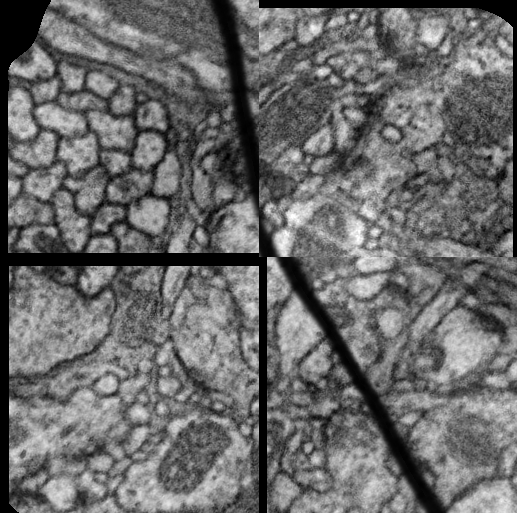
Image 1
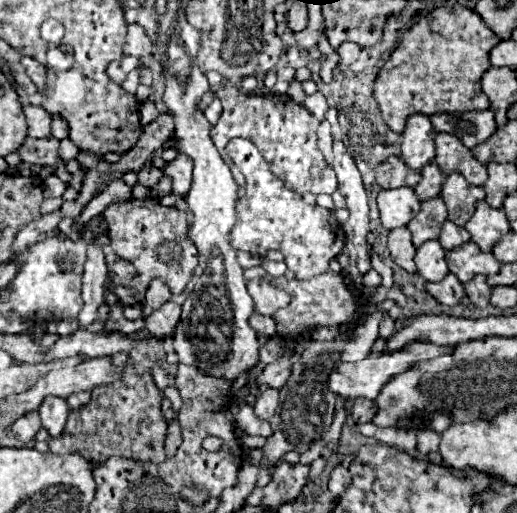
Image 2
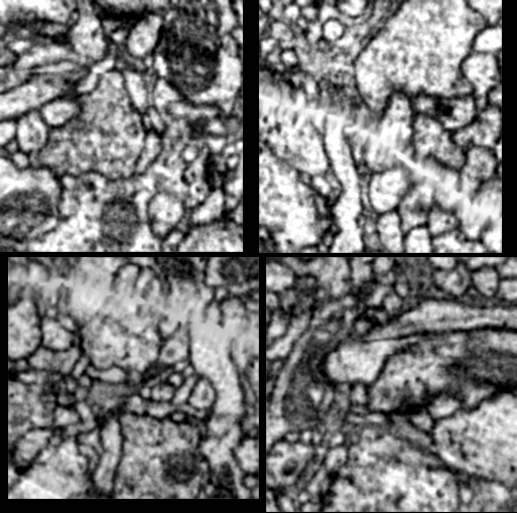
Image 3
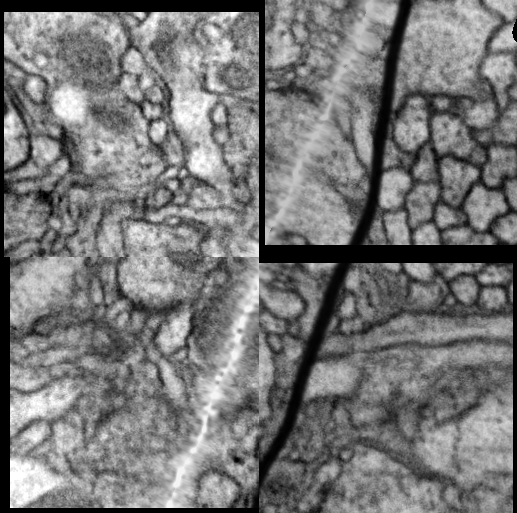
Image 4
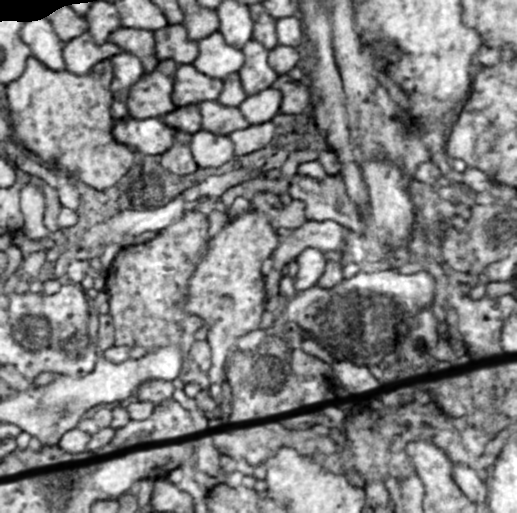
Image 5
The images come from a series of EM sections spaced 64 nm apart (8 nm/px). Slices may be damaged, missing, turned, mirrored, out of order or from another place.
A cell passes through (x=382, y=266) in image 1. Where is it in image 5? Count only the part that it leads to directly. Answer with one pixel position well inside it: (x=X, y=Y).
(x=361, y=381)

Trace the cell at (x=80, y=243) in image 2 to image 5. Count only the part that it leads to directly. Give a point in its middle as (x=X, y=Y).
(x=330, y=509)

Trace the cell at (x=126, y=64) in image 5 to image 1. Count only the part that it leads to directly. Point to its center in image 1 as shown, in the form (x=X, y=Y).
(x=45, y=243)

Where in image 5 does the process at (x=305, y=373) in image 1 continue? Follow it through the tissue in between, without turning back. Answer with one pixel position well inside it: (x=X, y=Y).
(x=200, y=351)

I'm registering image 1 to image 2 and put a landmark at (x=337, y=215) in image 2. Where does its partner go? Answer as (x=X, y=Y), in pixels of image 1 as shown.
(x=204, y=237)

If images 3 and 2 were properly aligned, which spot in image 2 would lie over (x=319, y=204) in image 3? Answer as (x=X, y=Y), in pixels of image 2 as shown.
(x=331, y=225)

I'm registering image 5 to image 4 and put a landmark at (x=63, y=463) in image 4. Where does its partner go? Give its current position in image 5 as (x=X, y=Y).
(x=490, y=447)

